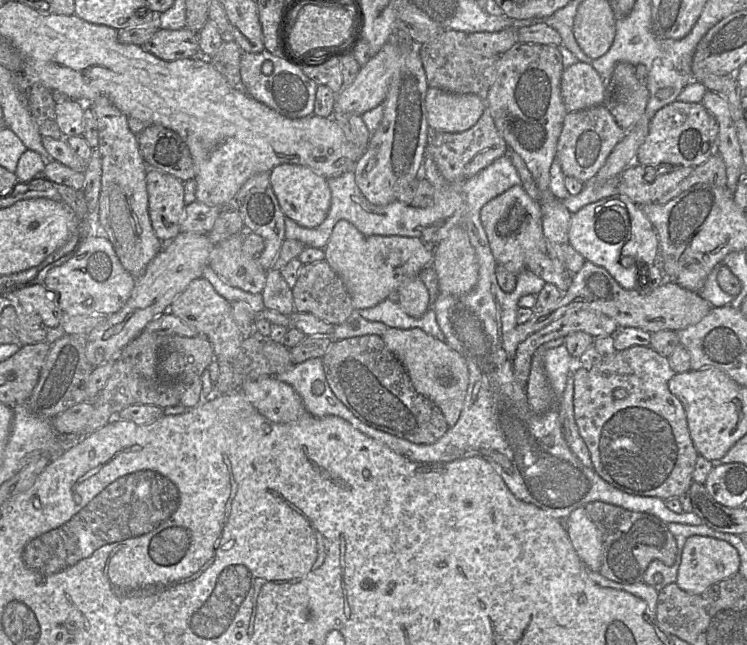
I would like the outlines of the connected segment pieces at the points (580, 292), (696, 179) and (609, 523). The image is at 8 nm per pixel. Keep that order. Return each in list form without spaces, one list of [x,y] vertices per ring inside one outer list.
[[[585,261],[583,267],[572,276],[570,287],[563,292],[557,302],[544,309],[535,308],[532,318],[524,324],[517,325],[514,330],[518,343],[521,343],[570,310],[589,309],[610,317],[620,328],[639,328],[649,333],[661,330],[677,332],[697,324],[711,308],[710,303],[697,292],[689,291],[673,282],[663,283],[650,293],[642,293],[637,289],[626,290],[605,268]]]
[[[714,151],[703,164],[694,167],[693,172],[681,181],[673,190],[663,195],[656,203],[668,203],[690,187],[698,183],[706,183],[725,187],[727,182],[726,167],[722,157]]]
[[[602,501],[589,502],[583,507],[601,535],[602,562],[599,572],[607,579],[627,585],[640,583],[653,560],[660,560],[667,566],[675,563],[676,540],[667,524],[658,517]]]

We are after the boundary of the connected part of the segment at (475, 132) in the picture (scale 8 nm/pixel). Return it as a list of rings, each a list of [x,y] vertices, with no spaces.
[[[486,108],[477,123],[470,129],[458,132],[438,132],[428,126],[425,155],[430,156],[441,175],[451,183],[462,182],[479,173],[496,159],[506,154],[509,147],[499,134],[494,120]]]

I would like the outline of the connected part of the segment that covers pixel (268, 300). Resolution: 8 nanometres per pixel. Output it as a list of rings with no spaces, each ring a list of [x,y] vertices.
[[[271,268],[266,273],[266,283],[262,291],[265,308],[289,316],[295,311],[292,288],[288,286],[280,271]]]

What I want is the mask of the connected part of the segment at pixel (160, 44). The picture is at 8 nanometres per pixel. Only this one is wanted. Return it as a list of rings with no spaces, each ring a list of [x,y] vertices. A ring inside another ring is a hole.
[[[187,27],[179,30],[159,29],[142,47],[165,61],[200,57],[199,33]]]

